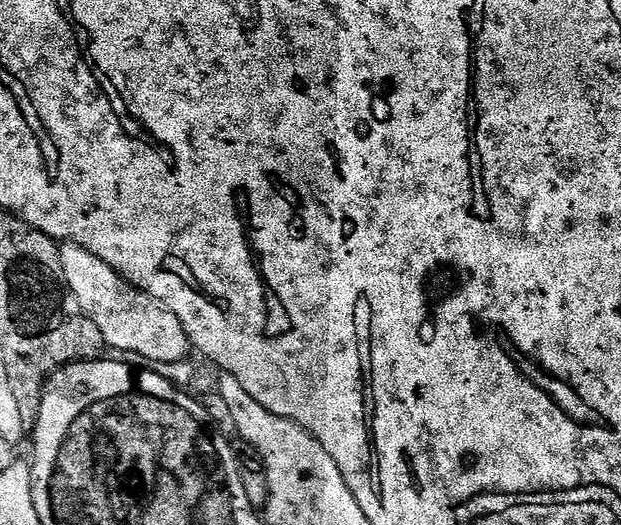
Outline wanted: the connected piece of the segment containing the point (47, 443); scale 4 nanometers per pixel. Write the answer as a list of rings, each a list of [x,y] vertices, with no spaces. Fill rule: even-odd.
[[[70,363],[68,366],[52,372],[49,387],[53,390],[53,393],[49,399],[47,397],[49,408],[46,406],[43,410],[40,410],[34,420],[33,463],[30,464],[29,469],[36,474],[36,478],[40,478],[39,487],[44,490],[48,490],[52,480],[55,479],[60,454],[63,452],[64,443],[68,439],[68,434],[76,423],[77,417],[98,400],[95,387],[88,379],[84,378],[84,375],[85,367],[83,363]],[[75,379],[79,379],[79,382],[75,381]]]

